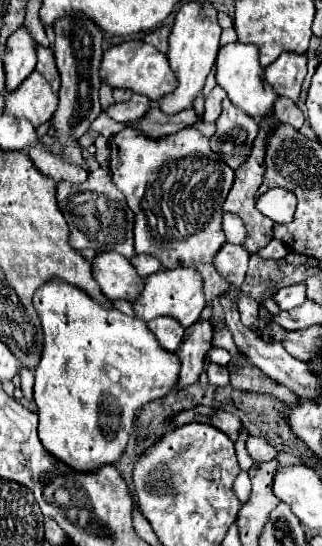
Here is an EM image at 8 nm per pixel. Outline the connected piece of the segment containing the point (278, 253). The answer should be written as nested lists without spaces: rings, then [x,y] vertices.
[[[272,239],[272,241],[263,249],[257,252],[257,255],[265,259],[282,259],[285,258],[289,252],[289,248],[280,240]]]

